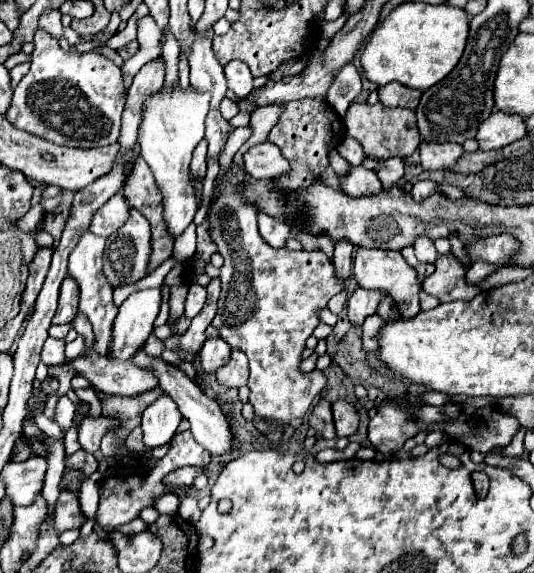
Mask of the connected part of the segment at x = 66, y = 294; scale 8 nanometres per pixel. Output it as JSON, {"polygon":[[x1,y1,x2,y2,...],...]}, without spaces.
{"polygon":[[67,275,61,283,61,293,59,293,59,307,57,313,53,317,55,325,61,323,71,323,75,315,77,315,79,307,79,289,75,289,75,281,71,281,71,277]]}

